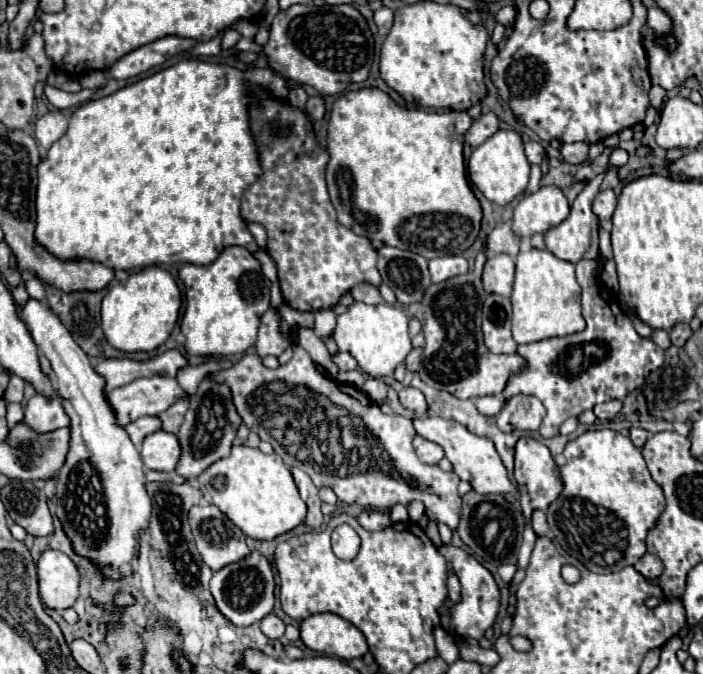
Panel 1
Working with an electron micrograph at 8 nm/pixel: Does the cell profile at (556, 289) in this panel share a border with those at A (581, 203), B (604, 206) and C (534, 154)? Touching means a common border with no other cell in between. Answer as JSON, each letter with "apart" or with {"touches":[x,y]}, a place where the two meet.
{"A":{"touches":[560,258]},"B":"apart","C":"apart"}

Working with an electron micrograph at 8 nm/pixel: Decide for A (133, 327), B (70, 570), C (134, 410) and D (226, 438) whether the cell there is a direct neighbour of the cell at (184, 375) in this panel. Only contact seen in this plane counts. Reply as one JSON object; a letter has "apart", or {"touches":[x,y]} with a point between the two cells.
{"A":"apart","B":"apart","C":{"touches":[180,386]},"D":{"touches":[198,387]}}

